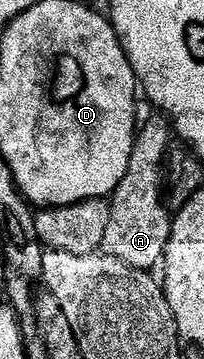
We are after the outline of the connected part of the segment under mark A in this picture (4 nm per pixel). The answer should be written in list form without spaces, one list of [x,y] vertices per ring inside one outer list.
[[[159,115],[138,128],[125,175],[109,197],[110,217],[100,252],[138,271],[154,270],[163,260],[171,236],[171,215],[162,198],[162,164],[171,145],[171,129]]]

